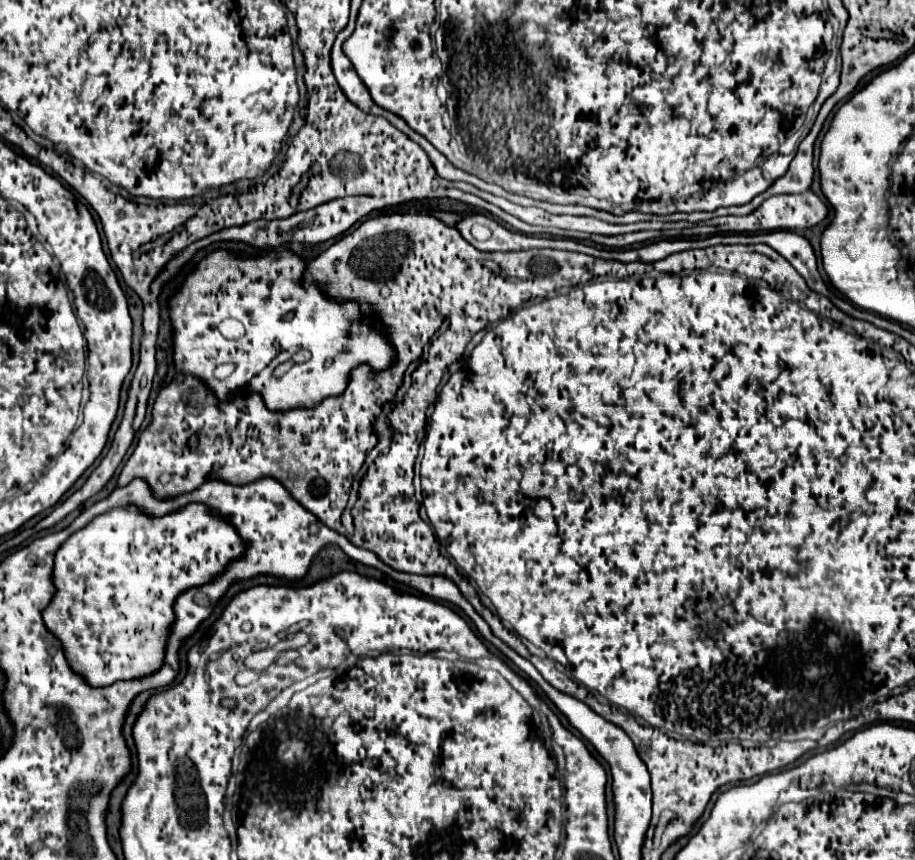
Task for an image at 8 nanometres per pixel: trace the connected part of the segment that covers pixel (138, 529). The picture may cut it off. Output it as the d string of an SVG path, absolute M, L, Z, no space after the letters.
M192 503L160 519L146 517L136 507L112 509L76 531L58 549L54 563L54 585L58 591L42 611L44 625L62 641L72 669L84 675L94 687L112 685L118 679L148 675L162 665L164 641L170 623L174 621L174 599L194 585L212 581L242 553L244 541L234 527L212 517L200 503Z

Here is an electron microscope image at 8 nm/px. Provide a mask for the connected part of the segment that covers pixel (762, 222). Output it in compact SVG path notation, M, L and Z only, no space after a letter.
M804 191L798 195L776 195L766 199L752 215L742 217L730 217L730 233L756 233L756 231L776 231L776 229L806 229L814 227L828 215L826 203L822 203L820 197L816 197L812 191Z

